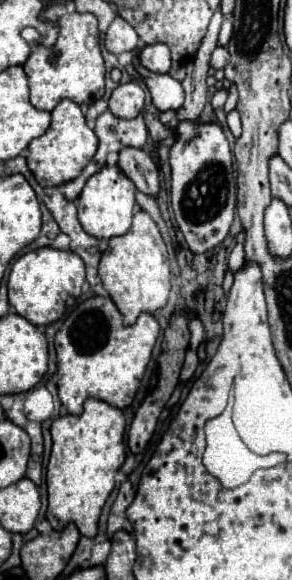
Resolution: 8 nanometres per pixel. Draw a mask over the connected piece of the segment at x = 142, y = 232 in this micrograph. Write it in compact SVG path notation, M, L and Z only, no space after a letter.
M144 210L134 214L132 228L124 236L110 238L106 252L100 258L98 276L110 298L124 316L124 324L134 324L142 312L156 312L166 306L170 292L170 264L166 244L152 216Z

